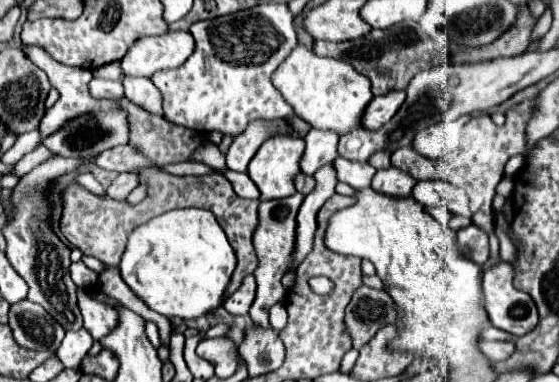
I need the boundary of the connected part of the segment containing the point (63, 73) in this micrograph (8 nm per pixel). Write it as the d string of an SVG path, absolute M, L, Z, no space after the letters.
M29 47L29 49L25 49L25 55L27 55L39 69L43 69L43 71L47 73L51 85L61 93L59 101L57 101L51 109L47 109L47 113L45 113L41 125L39 125L41 137L47 137L47 135L55 133L59 127L63 127L63 125L65 125L67 121L71 121L73 117L79 117L79 115L89 113L89 111L93 111L93 109L107 109L107 107L109 107L109 101L95 101L95 99L91 97L88 84L93 78L93 73L89 71L89 69L59 65L59 63L57 63L55 59L51 59L41 47L33 47L33 49Z

